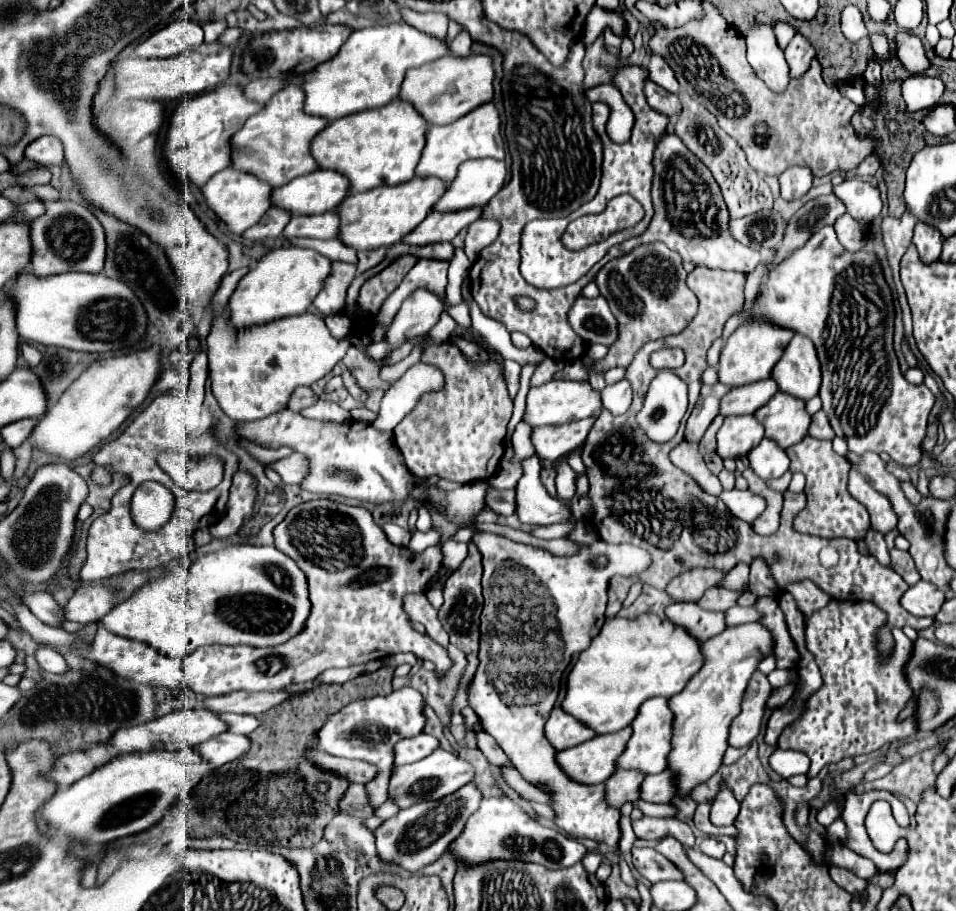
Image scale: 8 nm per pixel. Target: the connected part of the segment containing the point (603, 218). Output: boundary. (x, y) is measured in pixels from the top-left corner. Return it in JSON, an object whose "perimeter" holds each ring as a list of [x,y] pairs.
{"perimeter":[[[619,195],[607,203],[607,209],[597,215],[575,219],[563,233],[563,243],[577,251],[585,245],[599,243],[623,227],[633,227],[643,219],[643,207],[631,195]]]}

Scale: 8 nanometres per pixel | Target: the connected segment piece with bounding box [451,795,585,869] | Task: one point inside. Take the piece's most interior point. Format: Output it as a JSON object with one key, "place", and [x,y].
{"place":[500,829]}

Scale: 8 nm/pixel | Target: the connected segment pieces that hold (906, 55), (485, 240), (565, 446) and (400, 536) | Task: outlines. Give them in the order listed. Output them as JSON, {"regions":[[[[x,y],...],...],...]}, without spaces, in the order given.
{"regions":[[[[907,31],[897,35],[897,59],[911,73],[921,73],[929,67],[929,59],[925,55],[921,39]]],[[[477,219],[469,225],[469,233],[465,237],[465,253],[471,261],[479,257],[479,251],[483,251],[487,245],[491,245],[499,235],[499,221],[489,219]]],[[[595,415],[587,417],[583,421],[575,421],[575,423],[565,423],[559,427],[535,427],[533,431],[533,445],[535,451],[541,459],[549,459],[555,461],[567,453],[571,453],[573,449],[581,447],[591,431],[595,423]]],[[[387,523],[387,525],[383,525],[383,531],[385,531],[385,535],[389,537],[391,543],[395,543],[395,545],[409,545],[409,539],[411,539],[411,531],[409,529],[403,529],[399,525]]]]}

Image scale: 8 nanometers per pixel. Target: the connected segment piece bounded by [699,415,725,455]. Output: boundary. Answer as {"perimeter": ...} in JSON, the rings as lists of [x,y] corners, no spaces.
{"perimeter":[[[717,415],[715,421],[709,425],[707,433],[703,435],[703,439],[701,439],[701,443],[699,443],[699,449],[701,449],[703,455],[705,455],[705,453],[715,453],[715,449],[717,449],[717,439],[715,439],[715,435],[717,435],[719,427],[723,425],[723,419],[725,419],[723,415]]]}

